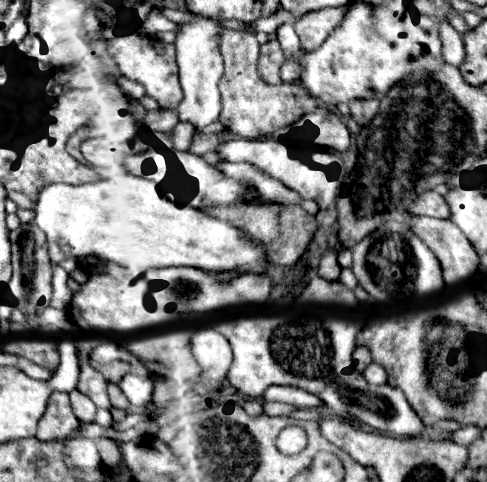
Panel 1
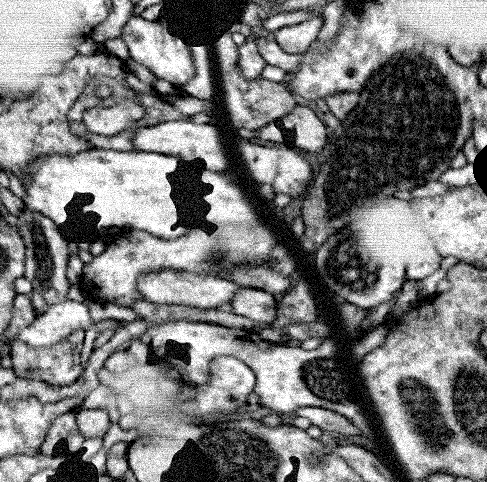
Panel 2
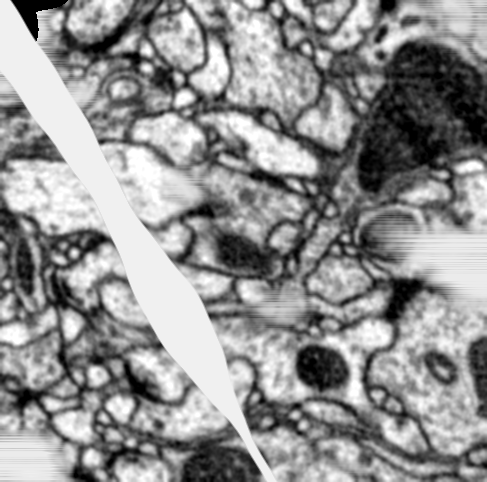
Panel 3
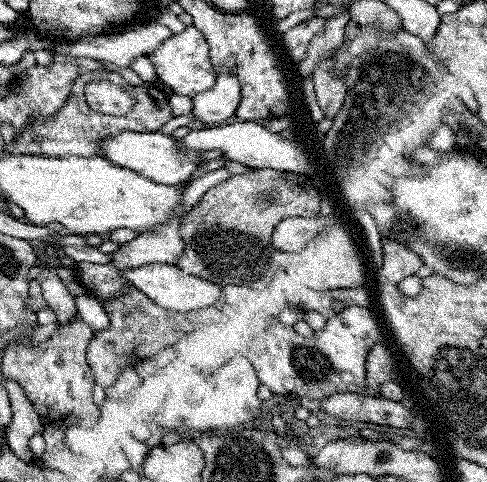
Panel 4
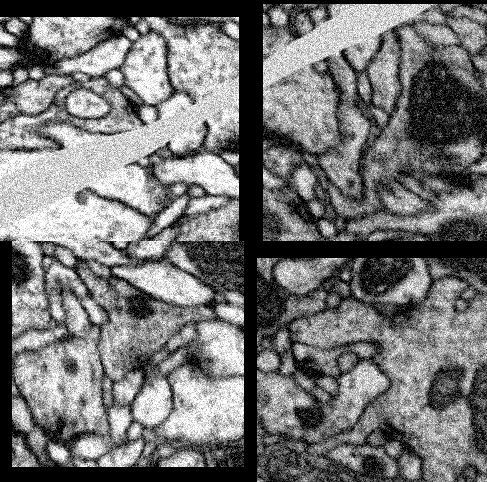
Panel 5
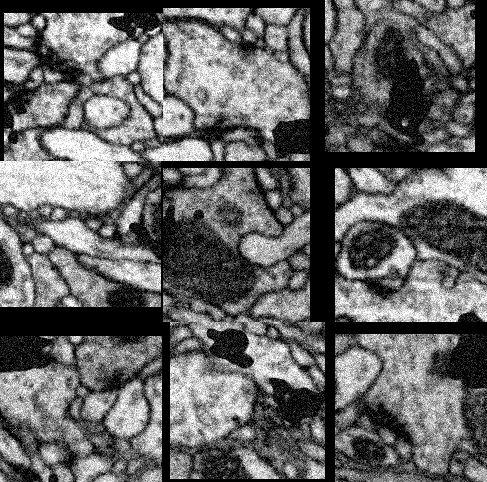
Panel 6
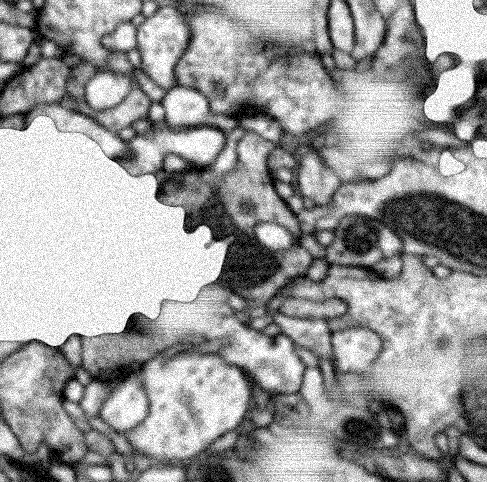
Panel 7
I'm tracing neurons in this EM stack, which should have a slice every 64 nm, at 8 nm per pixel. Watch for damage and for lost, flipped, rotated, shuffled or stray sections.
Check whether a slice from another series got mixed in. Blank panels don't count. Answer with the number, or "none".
none

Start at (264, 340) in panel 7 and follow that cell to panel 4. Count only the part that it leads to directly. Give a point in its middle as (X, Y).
(286, 363)

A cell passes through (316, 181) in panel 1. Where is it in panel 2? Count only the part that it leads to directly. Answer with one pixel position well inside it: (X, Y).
(289, 171)

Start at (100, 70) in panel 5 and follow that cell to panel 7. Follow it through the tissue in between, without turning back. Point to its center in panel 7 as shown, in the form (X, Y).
(124, 40)

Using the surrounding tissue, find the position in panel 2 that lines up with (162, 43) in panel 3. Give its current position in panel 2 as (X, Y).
(142, 53)

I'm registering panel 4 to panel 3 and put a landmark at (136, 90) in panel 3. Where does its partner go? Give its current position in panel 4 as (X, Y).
(124, 103)

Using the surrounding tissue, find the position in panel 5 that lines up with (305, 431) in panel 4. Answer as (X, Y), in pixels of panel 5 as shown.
(298, 480)

